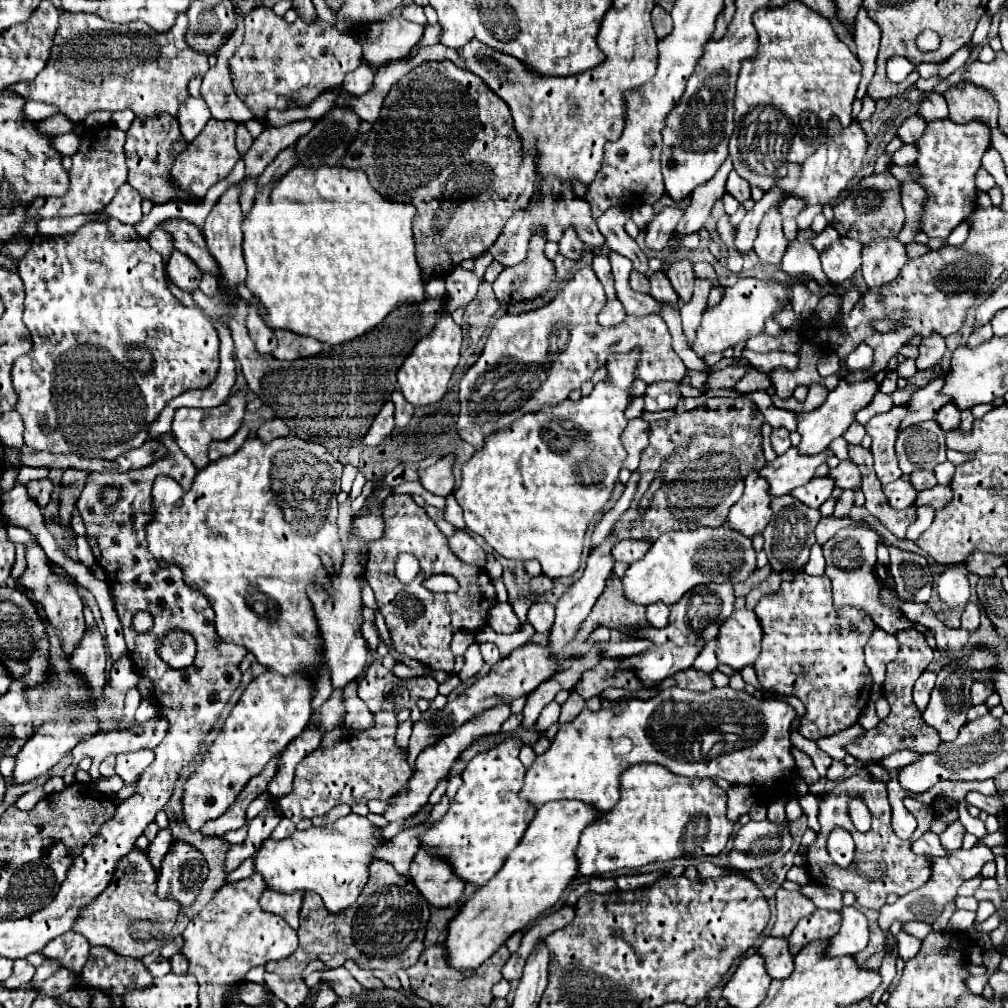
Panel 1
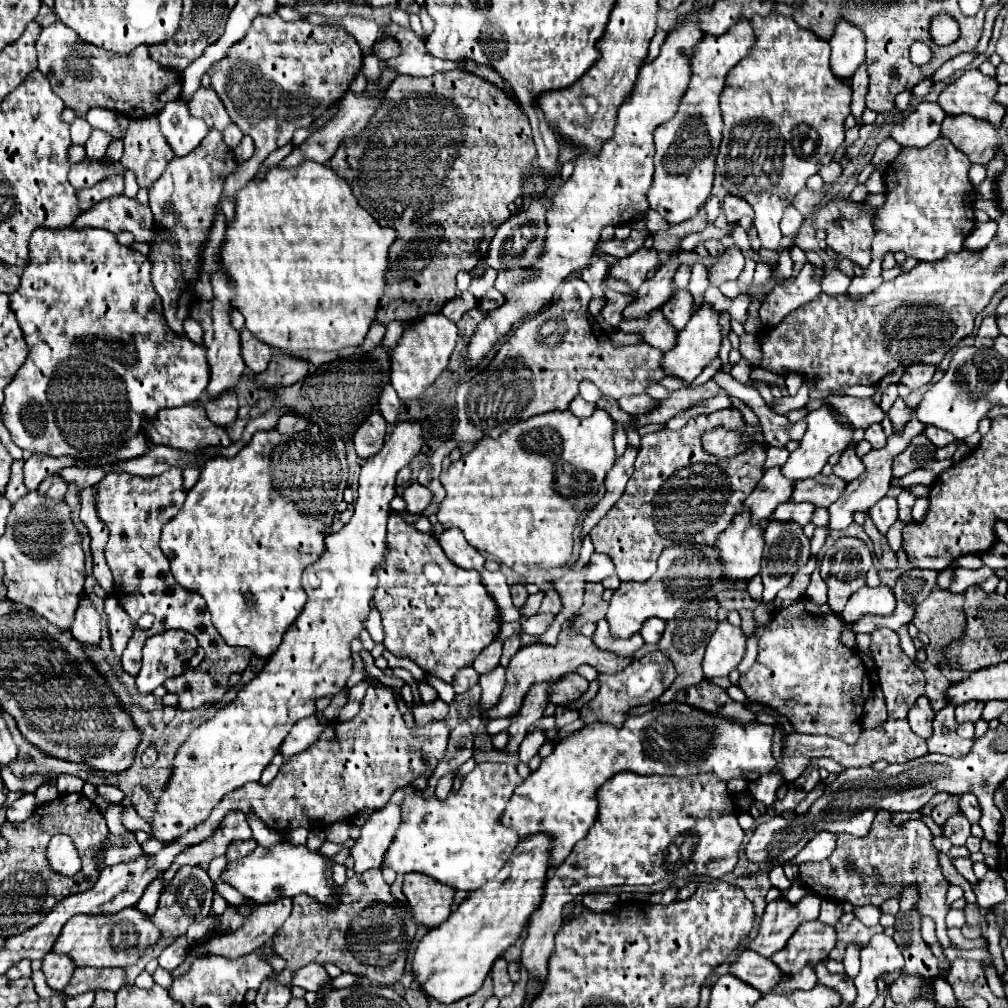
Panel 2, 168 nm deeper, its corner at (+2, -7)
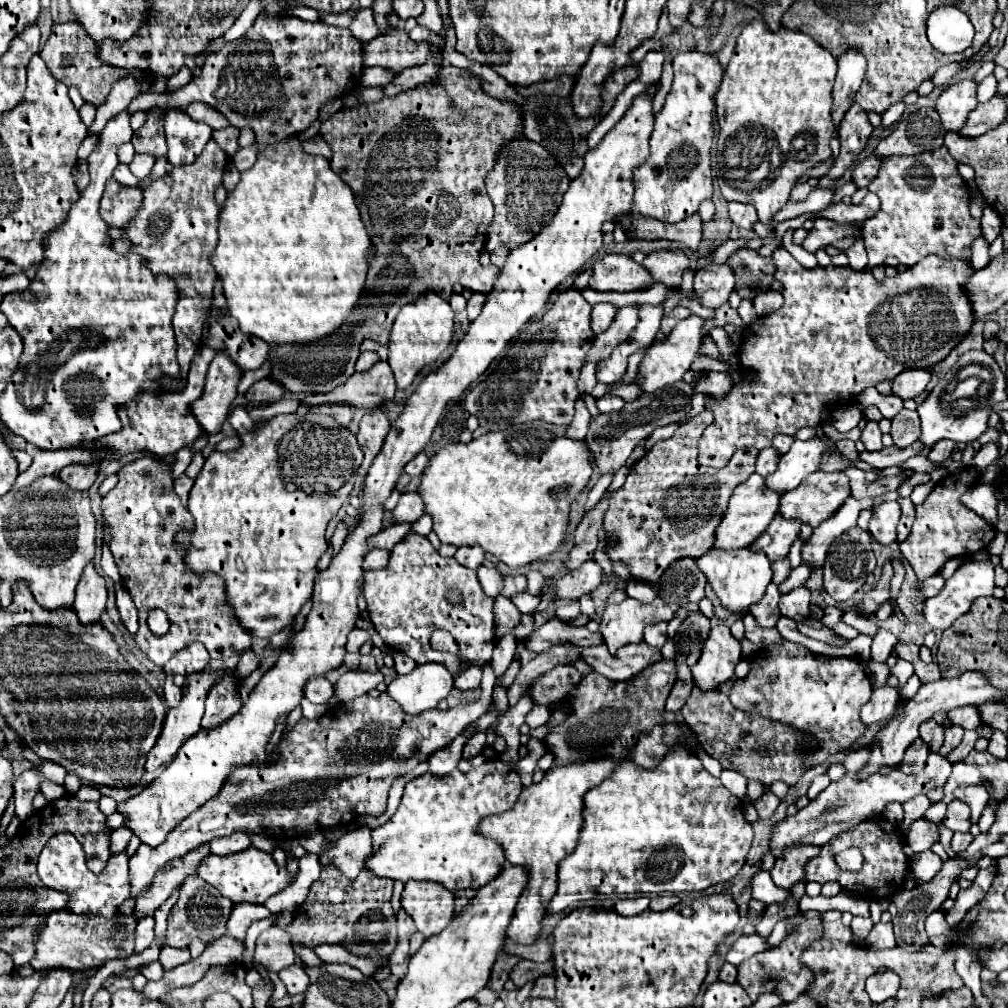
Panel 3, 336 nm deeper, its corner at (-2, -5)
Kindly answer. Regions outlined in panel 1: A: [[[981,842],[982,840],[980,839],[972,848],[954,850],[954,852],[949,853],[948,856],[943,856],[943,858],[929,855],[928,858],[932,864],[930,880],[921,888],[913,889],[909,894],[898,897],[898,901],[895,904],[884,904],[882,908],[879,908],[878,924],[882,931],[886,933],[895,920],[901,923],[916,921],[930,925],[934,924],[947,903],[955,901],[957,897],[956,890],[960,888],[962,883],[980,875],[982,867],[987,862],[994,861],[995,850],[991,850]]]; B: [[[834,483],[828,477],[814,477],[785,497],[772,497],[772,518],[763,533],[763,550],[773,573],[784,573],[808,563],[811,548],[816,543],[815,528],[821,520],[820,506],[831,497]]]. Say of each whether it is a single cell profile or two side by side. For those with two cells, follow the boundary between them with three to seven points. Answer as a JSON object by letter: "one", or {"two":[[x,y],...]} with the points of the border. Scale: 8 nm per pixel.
{"A":"one","B":{"two":[[790,496],[805,505],[818,509]]}}

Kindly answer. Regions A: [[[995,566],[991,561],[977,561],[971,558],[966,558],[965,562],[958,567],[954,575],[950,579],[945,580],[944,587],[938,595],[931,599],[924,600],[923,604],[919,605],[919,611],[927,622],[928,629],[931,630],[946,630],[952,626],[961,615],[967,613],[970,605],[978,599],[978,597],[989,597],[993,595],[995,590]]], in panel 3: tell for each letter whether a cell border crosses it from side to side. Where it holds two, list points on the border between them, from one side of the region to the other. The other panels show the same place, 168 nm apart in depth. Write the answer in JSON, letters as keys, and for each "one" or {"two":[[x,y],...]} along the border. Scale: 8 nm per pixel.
{"A":"one"}

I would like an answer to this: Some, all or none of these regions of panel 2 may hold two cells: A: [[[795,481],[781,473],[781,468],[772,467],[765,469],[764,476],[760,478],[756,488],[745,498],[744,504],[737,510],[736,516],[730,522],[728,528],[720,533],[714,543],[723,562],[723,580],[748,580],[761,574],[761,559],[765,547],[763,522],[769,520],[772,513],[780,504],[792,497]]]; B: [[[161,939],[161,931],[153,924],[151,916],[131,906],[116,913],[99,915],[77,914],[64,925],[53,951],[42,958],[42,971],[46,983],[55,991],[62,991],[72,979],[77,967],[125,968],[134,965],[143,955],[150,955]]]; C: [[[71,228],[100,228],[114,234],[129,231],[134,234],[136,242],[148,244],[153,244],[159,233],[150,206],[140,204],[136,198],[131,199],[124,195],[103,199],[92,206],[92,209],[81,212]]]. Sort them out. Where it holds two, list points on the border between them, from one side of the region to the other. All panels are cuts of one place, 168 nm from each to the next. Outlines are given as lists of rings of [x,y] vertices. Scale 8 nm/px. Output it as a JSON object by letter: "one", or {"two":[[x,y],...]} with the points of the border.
{"A":{"two":[[737,513],[746,508],[751,519],[754,522],[759,521],[761,523]]},"B":{"two":[[52,951],[67,954],[77,966]]},"C":"one"}

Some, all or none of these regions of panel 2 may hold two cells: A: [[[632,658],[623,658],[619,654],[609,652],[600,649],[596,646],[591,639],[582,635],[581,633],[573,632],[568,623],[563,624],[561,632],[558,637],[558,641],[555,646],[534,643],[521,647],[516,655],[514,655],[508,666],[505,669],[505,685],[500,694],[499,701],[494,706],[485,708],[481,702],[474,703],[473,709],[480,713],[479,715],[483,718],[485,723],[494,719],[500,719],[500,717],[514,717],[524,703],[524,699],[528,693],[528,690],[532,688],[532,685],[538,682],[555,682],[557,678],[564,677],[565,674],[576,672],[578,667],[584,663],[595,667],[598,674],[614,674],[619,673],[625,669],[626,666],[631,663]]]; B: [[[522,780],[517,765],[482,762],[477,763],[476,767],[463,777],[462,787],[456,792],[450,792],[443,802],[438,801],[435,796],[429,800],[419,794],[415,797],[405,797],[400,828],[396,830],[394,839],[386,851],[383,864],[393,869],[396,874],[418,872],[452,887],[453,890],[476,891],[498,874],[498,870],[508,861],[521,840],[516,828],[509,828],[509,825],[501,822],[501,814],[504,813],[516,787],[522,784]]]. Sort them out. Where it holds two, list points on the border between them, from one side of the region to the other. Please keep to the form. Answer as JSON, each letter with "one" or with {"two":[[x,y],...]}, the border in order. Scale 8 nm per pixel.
{"A":"one","B":"one"}

